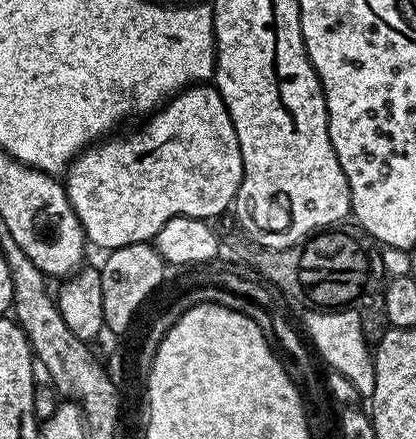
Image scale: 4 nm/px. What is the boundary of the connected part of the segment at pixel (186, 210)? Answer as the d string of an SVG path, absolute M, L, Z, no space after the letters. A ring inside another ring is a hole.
M195 85L187 87L185 91L178 92L173 99L162 104L157 111L149 116L147 127L142 127L139 131L134 131L131 135L122 135L119 139L115 137L99 141L86 148L73 163L70 164L64 175L64 186L66 195L70 198L72 209L80 221L83 233L87 240L98 247L113 249L132 245L133 243L145 243L153 240L158 230L172 217L192 217L193 219L213 220L213 215L218 215L222 210L229 208L234 202L234 194L238 192L238 186L242 180L242 154L240 153L240 141L236 137L236 129L232 125L232 117L220 97L218 88L213 85Z

